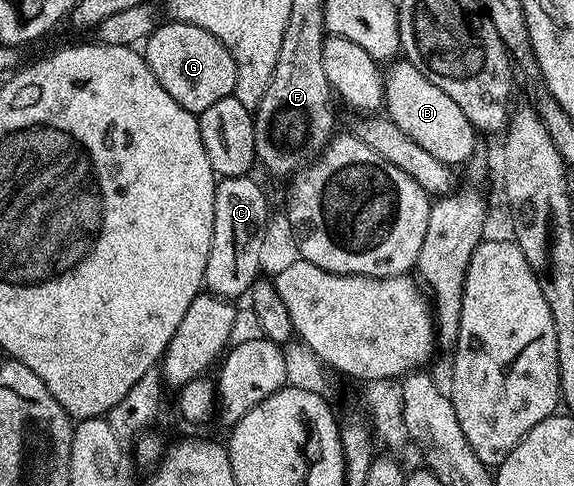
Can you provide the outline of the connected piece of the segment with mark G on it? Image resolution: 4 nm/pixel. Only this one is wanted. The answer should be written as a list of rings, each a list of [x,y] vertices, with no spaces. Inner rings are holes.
[[[167,20],[151,31],[144,42],[144,56],[152,75],[190,113],[202,113],[212,103],[231,96],[236,87],[236,61],[227,47],[206,30],[186,22]]]

